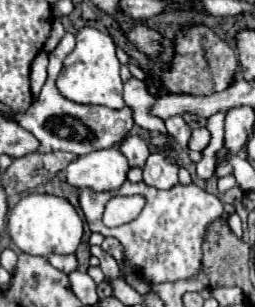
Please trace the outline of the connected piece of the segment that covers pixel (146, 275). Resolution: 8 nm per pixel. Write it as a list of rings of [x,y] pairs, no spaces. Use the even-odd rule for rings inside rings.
[[[126,180],[118,190],[110,192],[96,192],[90,188],[82,188],[78,196],[80,208],[92,232],[100,232],[102,236],[114,236],[120,240],[124,248],[124,264],[132,266],[138,276],[148,284],[162,284],[162,282],[176,282],[188,280],[198,276],[202,264],[202,244],[210,230],[210,226],[224,214],[224,204],[218,196],[208,194],[204,188],[196,186],[194,182],[184,186],[176,184],[170,190],[158,190],[144,182],[130,182]],[[140,194],[146,198],[146,206],[142,208],[140,216],[132,222],[108,228],[102,222],[104,206],[114,196],[134,196]]]

